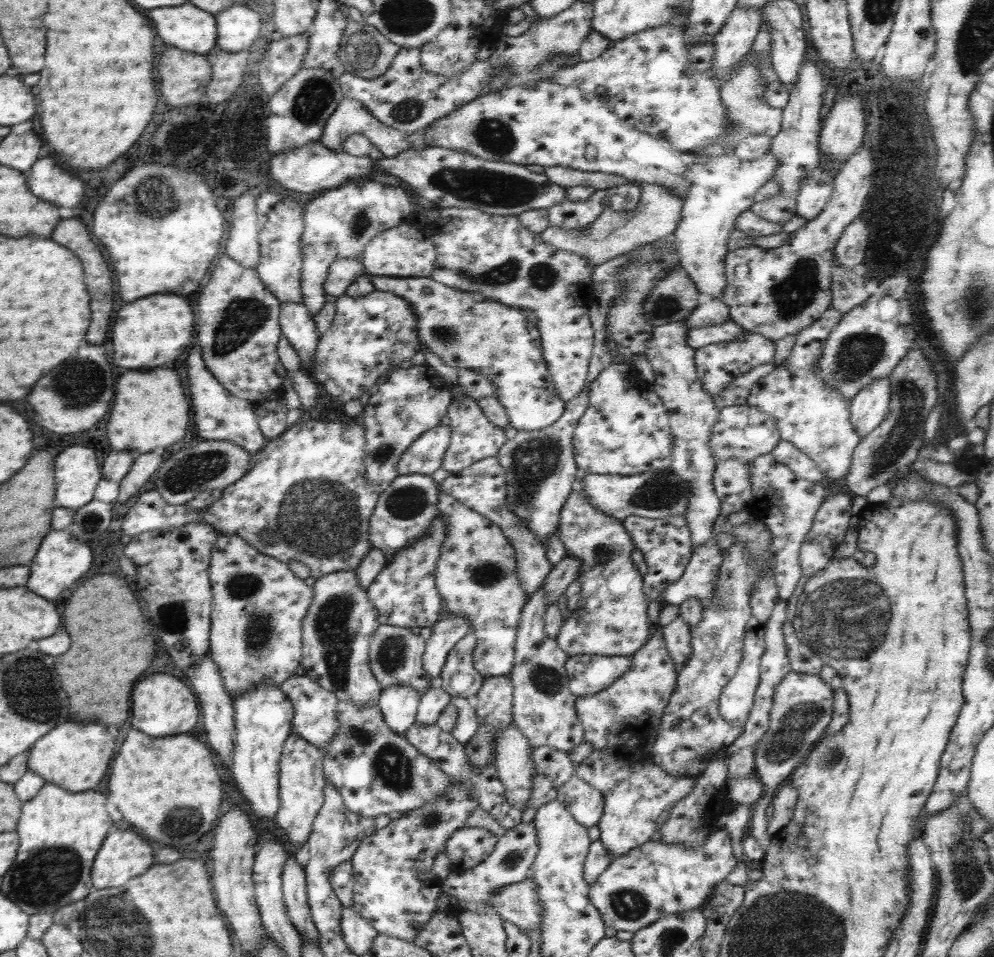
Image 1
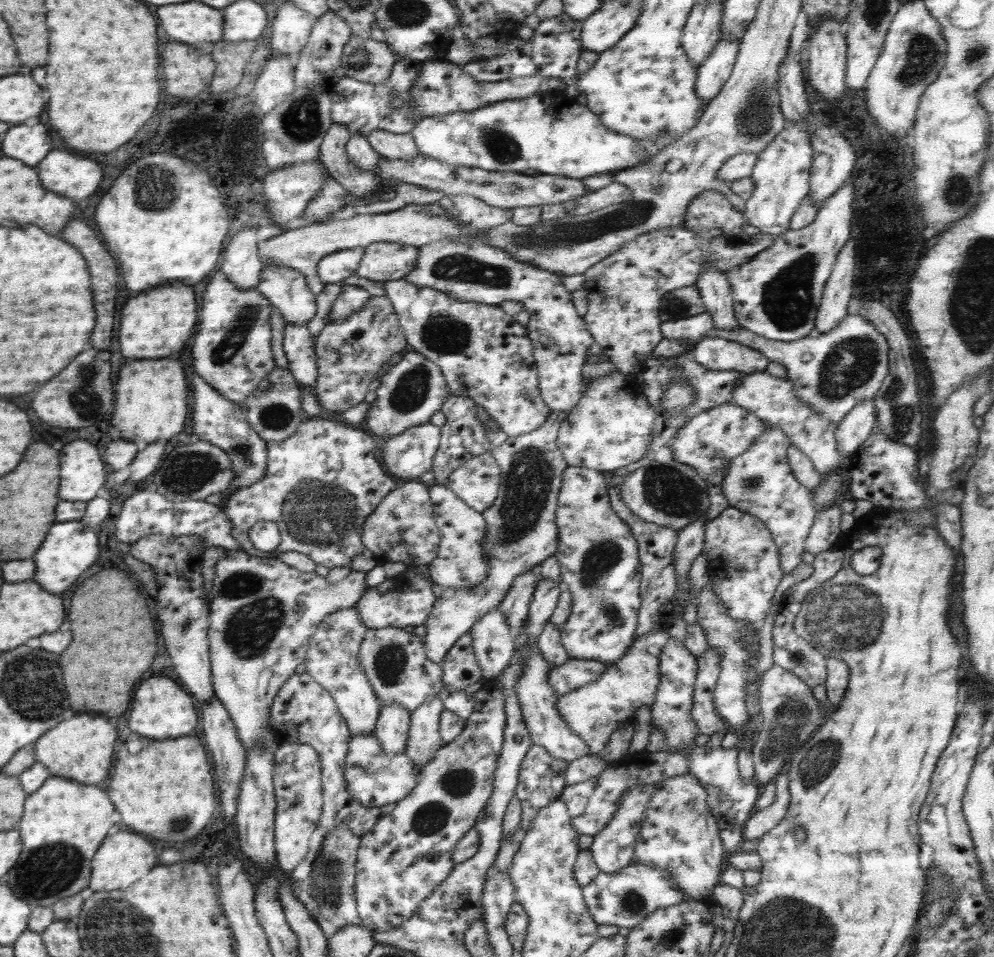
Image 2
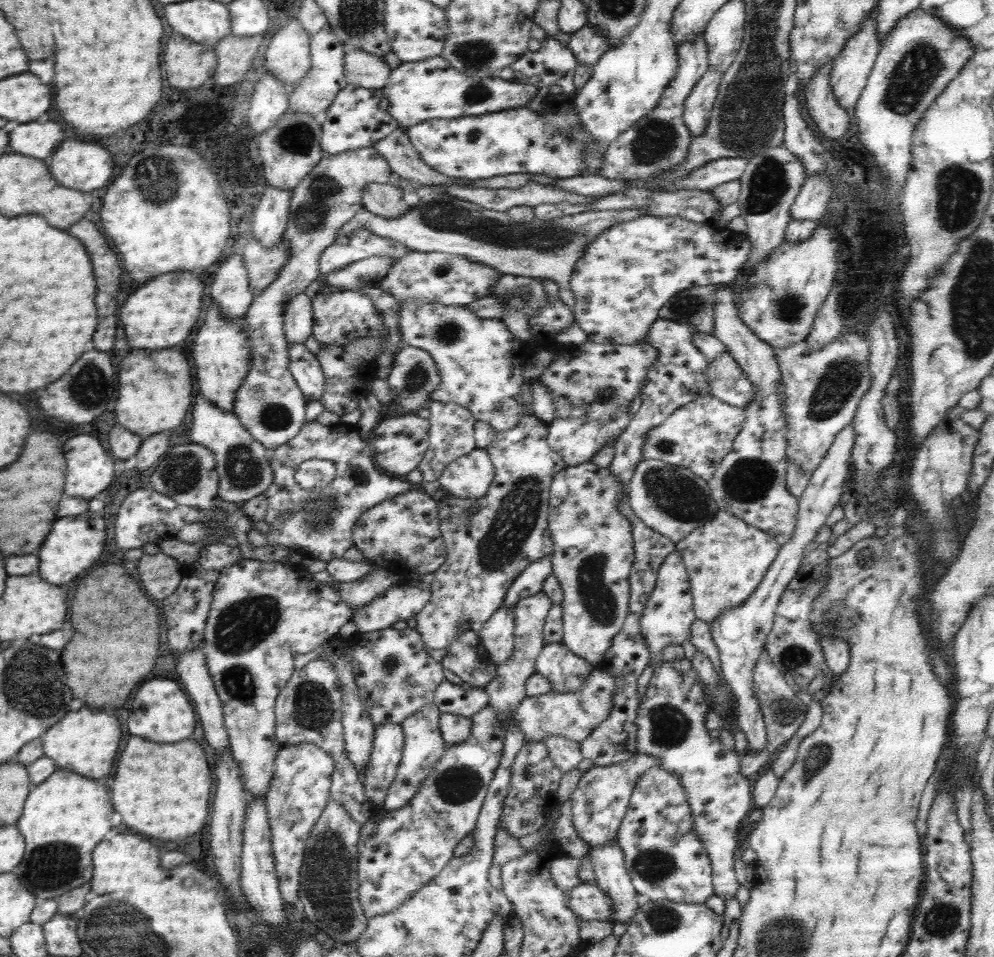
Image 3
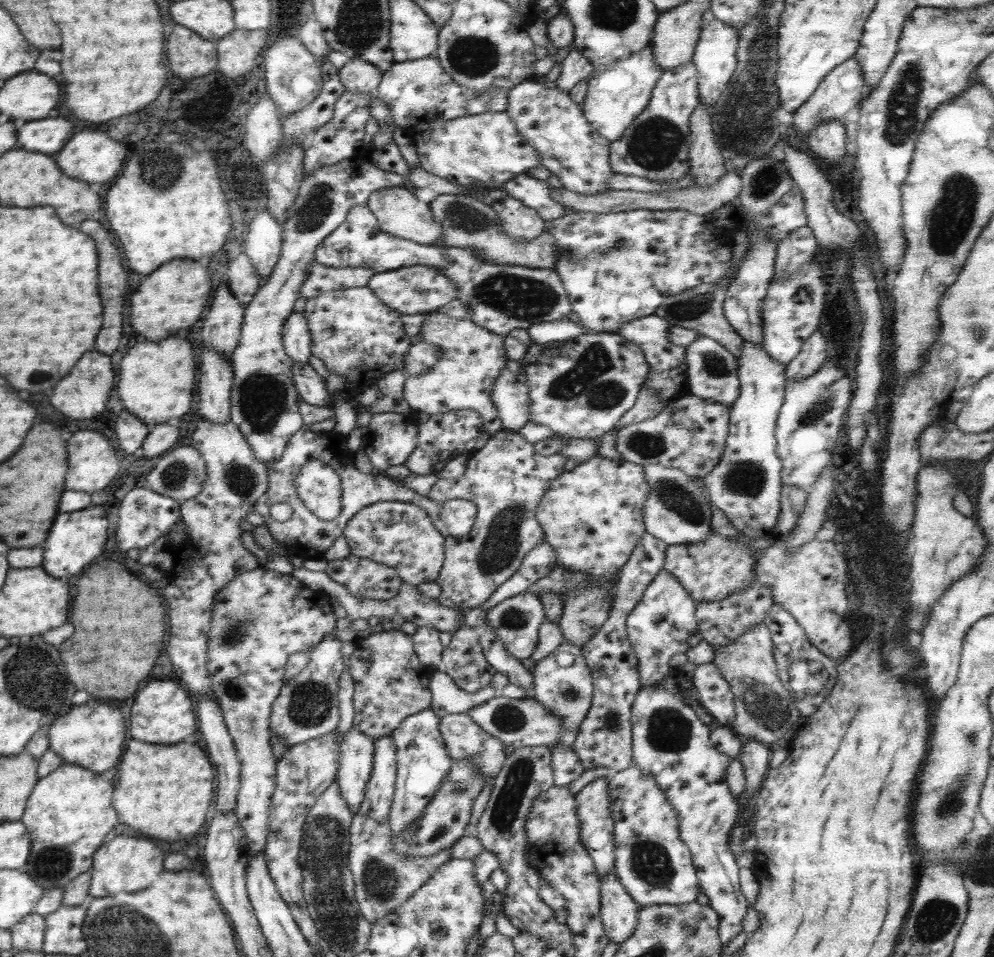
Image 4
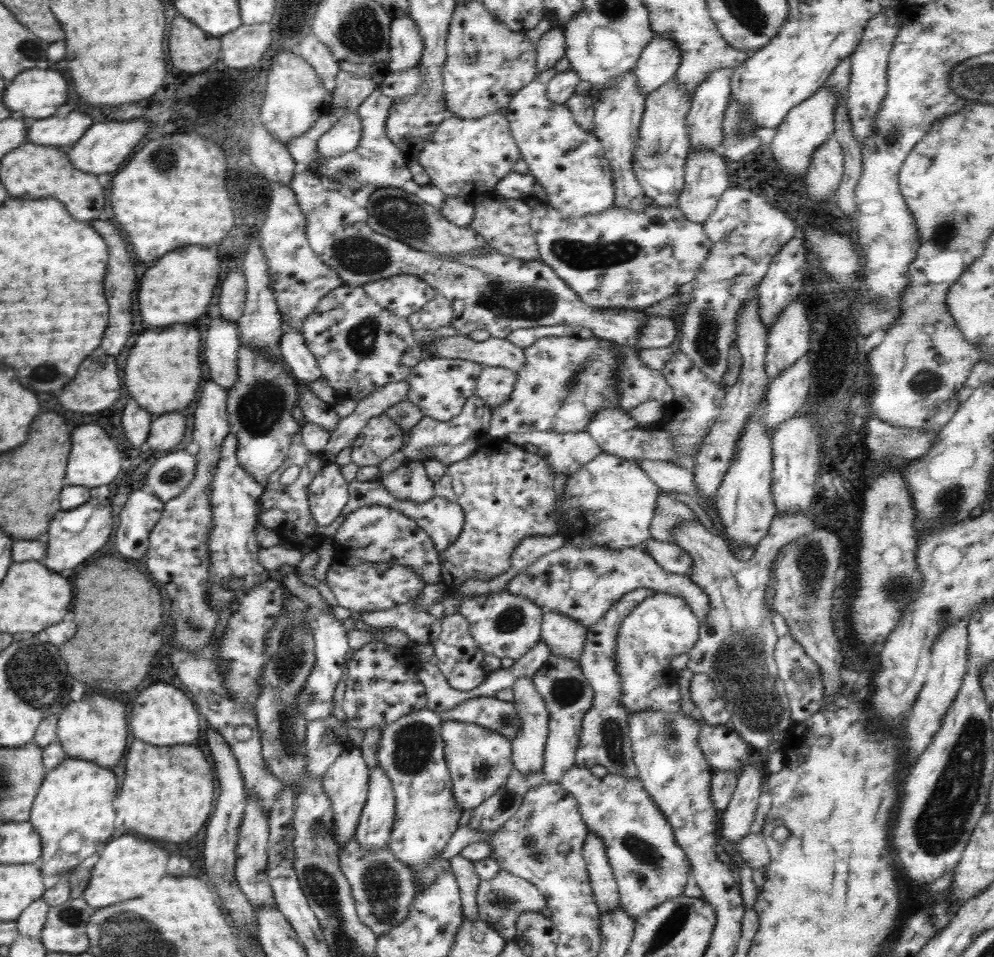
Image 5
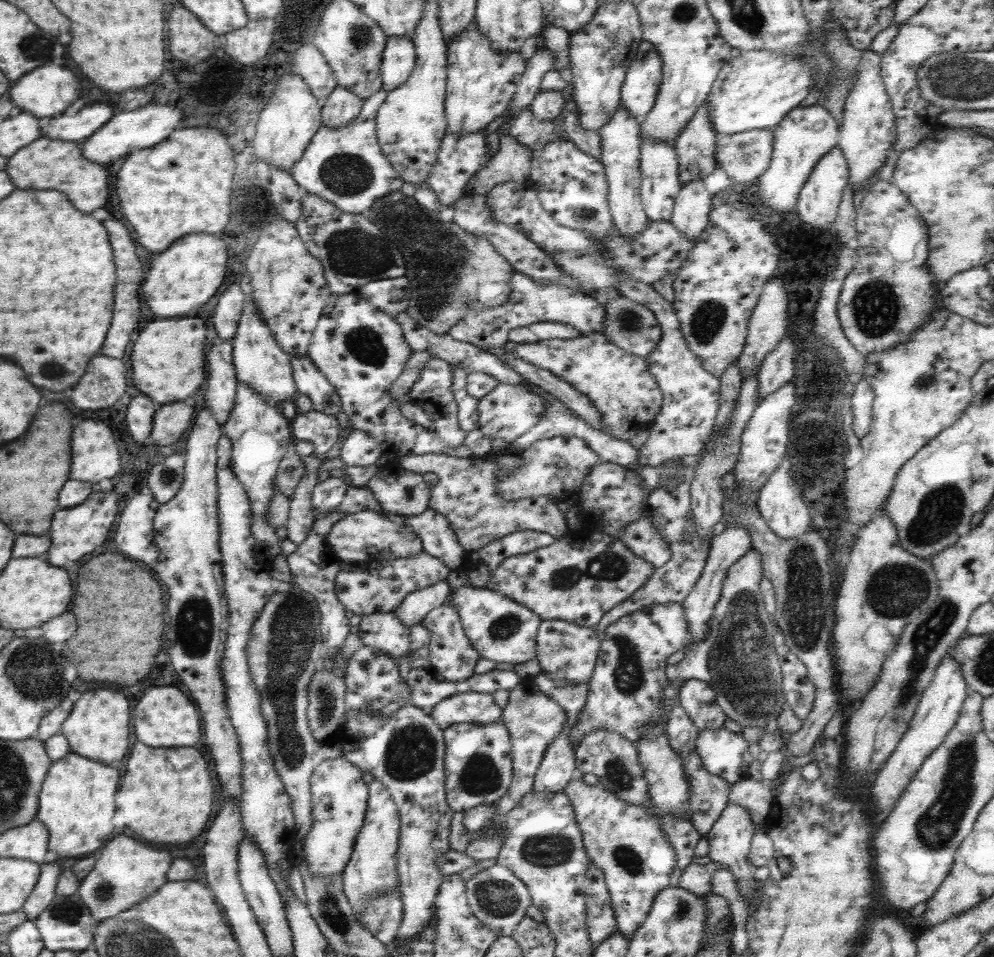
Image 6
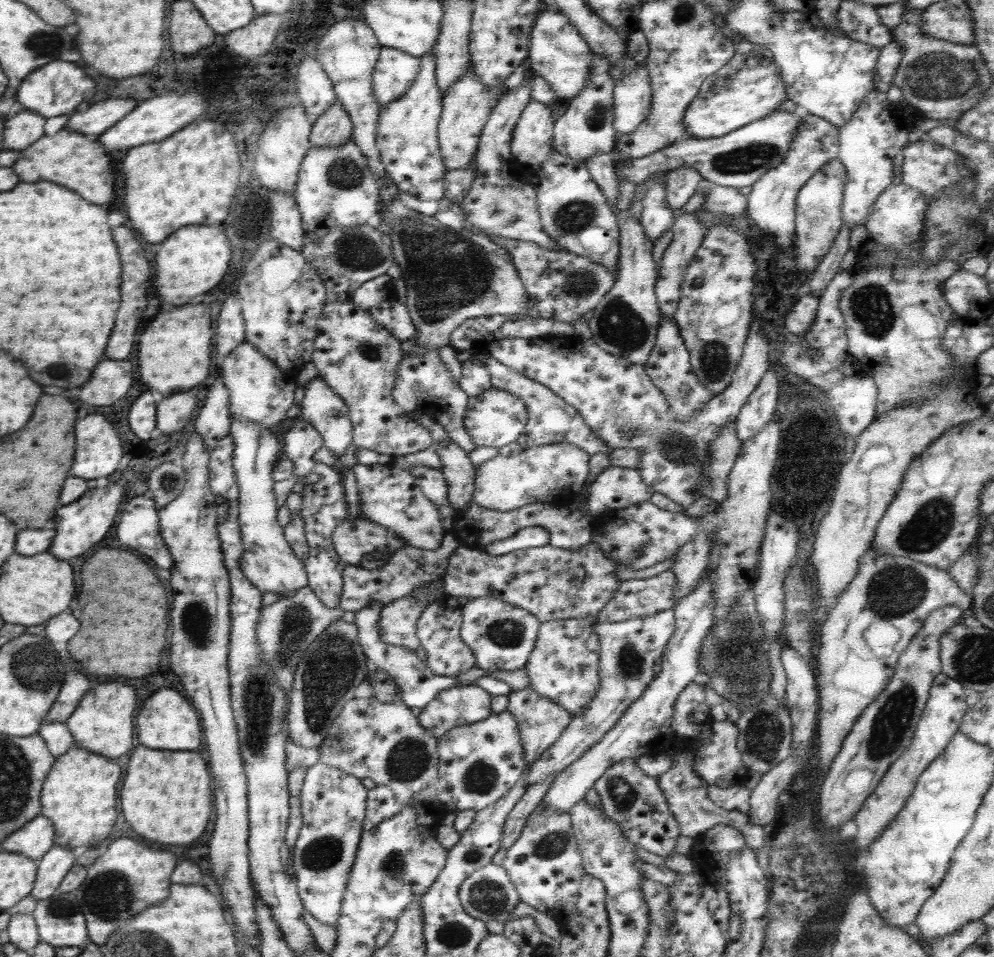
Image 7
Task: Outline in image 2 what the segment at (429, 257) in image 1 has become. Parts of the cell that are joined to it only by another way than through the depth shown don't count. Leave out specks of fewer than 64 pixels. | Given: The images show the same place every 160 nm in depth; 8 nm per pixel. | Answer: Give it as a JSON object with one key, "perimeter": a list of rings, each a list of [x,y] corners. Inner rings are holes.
{"perimeter":[[[373,243],[365,247],[355,275],[368,280],[402,279],[417,263],[419,248],[399,243]]]}

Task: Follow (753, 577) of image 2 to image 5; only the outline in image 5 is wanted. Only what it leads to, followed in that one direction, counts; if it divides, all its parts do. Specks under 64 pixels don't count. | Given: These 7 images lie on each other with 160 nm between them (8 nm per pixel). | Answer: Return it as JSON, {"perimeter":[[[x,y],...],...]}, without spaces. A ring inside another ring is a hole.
{"perimeter":[[[647,538],[639,548],[646,552],[660,567],[679,575],[691,575],[692,559],[680,546]]]}

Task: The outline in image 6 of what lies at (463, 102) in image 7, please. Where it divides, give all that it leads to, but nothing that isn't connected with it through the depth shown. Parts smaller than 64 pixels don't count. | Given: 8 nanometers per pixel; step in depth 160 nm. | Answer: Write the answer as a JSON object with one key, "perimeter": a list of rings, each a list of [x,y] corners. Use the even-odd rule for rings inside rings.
{"perimeter":[[[475,21],[461,30],[447,45],[447,84],[445,91],[445,134],[468,134],[486,128],[504,114],[516,94],[526,63],[519,50],[500,54],[477,27]]]}

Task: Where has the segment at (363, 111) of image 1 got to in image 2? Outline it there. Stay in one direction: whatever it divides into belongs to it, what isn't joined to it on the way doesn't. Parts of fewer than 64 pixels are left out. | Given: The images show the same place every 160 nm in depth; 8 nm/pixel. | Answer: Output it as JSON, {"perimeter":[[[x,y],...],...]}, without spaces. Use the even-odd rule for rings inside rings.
{"perimeter":[[[333,122],[319,148],[319,161],[339,183],[345,183],[350,198],[370,198],[380,190],[381,180],[372,172],[356,167],[346,154],[346,142],[351,136],[345,124]],[[373,130],[367,136],[370,146],[388,160],[413,160],[419,153],[417,144],[410,133]]]}

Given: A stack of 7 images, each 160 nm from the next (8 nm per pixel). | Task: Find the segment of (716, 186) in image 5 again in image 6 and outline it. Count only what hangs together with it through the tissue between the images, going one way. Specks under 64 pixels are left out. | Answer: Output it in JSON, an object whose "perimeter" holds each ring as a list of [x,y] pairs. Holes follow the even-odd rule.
{"perimeter":[[[701,178],[701,180],[693,180],[682,186],[680,192],[676,195],[670,222],[676,230],[683,232],[688,240],[697,240],[704,228],[708,226],[709,213],[715,205],[715,194],[710,193],[710,191],[706,189],[704,178]]]}

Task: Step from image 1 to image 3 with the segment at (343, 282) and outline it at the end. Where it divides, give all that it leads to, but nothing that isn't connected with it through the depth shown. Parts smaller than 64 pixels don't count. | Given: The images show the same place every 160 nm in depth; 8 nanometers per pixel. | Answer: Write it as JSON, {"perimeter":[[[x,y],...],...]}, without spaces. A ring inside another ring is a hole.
{"perimeter":[[[360,227],[348,236],[338,236],[334,244],[325,248],[319,258],[319,272],[322,275],[339,271],[342,267],[372,256],[391,256],[400,259],[411,250],[393,240],[376,236],[372,231]]]}

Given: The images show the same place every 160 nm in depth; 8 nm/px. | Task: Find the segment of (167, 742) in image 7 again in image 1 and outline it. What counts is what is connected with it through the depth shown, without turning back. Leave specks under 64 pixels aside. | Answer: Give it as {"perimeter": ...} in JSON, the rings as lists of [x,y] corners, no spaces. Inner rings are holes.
{"perimeter":[[[152,674],[144,680],[140,680],[132,692],[132,718],[130,724],[138,728],[140,732],[146,732],[148,736],[172,736],[172,734],[184,734],[194,728],[200,716],[198,700],[192,689],[180,682],[178,677],[170,674]]]}

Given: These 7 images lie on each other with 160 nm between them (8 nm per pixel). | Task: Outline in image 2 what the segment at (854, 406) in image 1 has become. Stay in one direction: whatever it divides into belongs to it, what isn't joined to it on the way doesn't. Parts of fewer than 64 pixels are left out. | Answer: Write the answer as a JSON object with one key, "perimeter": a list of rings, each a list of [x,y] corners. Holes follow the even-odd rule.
{"perimeter":[[[873,398],[857,404],[836,428],[838,451],[854,457],[858,448],[870,438],[876,424],[877,411]]]}

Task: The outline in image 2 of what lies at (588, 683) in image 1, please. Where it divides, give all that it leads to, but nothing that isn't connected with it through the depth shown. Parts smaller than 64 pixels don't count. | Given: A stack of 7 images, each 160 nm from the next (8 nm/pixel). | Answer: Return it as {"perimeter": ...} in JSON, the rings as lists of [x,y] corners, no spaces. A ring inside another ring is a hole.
{"perimeter":[[[569,658],[564,664],[554,666],[548,673],[547,681],[556,695],[568,694],[585,684],[594,682],[608,663],[585,658]]]}

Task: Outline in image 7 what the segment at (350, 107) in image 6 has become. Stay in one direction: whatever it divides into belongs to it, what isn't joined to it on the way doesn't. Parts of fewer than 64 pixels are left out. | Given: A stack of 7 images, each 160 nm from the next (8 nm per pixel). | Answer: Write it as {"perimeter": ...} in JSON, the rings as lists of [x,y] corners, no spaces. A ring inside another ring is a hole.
{"perimeter":[[[336,99],[313,124],[309,141],[314,146],[341,146],[351,138],[353,124],[343,104]]]}

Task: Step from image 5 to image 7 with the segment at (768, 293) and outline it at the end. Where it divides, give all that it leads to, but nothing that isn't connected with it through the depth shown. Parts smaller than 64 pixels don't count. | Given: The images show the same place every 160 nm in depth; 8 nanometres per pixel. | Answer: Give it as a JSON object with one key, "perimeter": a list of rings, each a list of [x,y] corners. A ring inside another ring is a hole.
{"perimeter":[[[752,319],[751,327],[745,342],[741,359],[738,361],[734,376],[730,384],[704,405],[702,412],[692,416],[692,420],[686,422],[674,422],[662,391],[650,380],[644,365],[634,364],[627,358],[614,356],[600,348],[594,339],[584,339],[576,335],[566,337],[538,337],[538,338],[512,338],[504,336],[502,339],[492,341],[486,348],[492,358],[513,368],[516,372],[524,374],[528,378],[547,386],[560,398],[563,398],[570,406],[576,408],[584,418],[584,423],[592,429],[596,437],[600,437],[608,447],[612,449],[628,448],[640,449],[642,460],[637,466],[637,471],[642,477],[642,483],[650,486],[654,493],[660,493],[688,508],[694,504],[697,498],[692,496],[700,475],[708,464],[708,447],[712,439],[716,439],[720,429],[728,423],[734,423],[740,415],[740,410],[748,396],[754,392],[763,374],[770,368],[768,359],[768,337],[764,337],[762,325]]]}

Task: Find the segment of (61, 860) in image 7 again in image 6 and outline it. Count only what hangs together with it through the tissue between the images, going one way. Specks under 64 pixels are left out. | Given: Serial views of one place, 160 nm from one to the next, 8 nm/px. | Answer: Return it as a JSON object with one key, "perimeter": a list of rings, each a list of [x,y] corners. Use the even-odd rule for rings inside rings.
{"perimeter":[[[52,858],[39,865],[41,873],[34,887],[34,891],[28,896],[22,910],[26,914],[28,922],[35,922],[40,915],[57,895],[55,888],[61,875],[60,867],[56,863],[52,863]]]}

